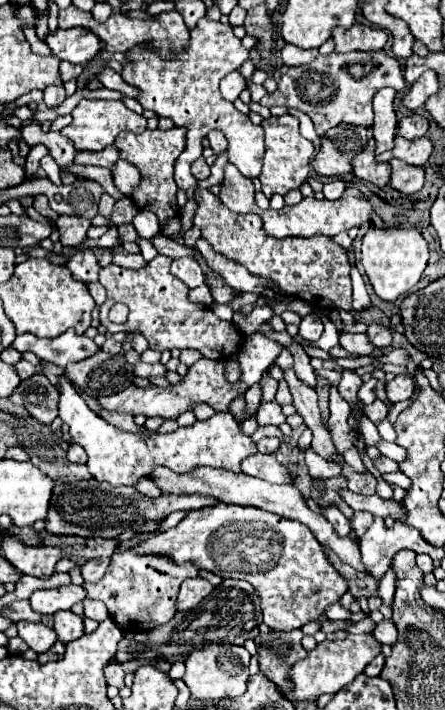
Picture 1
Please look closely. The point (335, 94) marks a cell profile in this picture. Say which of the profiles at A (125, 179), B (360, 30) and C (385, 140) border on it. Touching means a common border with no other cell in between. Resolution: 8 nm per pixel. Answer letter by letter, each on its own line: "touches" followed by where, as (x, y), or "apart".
A: apart
B: touches (357, 50)
C: touches (372, 102)

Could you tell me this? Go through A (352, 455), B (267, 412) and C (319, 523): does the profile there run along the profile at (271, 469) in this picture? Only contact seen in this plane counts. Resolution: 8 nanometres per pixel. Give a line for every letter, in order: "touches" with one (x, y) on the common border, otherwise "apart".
A: apart
B: apart
C: touches (263, 478)

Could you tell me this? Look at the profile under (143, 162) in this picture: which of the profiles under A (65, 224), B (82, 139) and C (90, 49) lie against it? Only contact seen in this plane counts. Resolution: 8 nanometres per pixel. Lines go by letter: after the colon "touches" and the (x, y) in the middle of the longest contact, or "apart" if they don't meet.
A: apart
B: touches (128, 131)
C: apart

